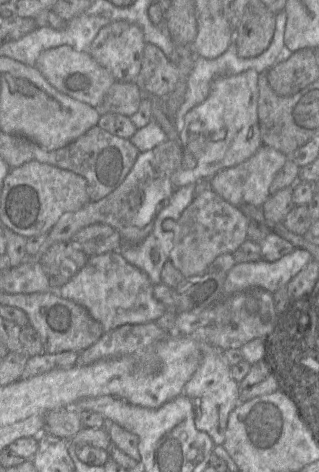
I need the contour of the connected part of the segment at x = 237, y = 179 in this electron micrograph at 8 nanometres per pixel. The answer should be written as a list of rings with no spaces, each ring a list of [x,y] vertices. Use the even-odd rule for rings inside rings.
[[[262,145],[257,152],[241,164],[223,169],[208,180],[208,186],[221,198],[235,207],[253,205],[262,207],[269,198],[269,188],[277,172],[284,166],[288,156],[282,152]]]

